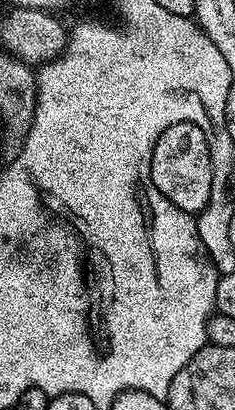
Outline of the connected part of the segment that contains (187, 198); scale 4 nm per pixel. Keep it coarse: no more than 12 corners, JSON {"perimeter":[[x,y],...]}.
{"perimeter":[[192,123],[166,128],[151,182],[197,214],[213,170],[207,137]]}

